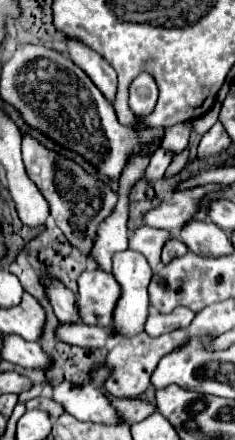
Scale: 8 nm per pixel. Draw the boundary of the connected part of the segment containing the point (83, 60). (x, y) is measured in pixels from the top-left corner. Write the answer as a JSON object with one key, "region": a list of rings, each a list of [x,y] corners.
{"region":[[[68,40],[68,54],[80,68],[84,68],[84,72],[104,92],[106,100],[114,102],[116,100],[116,84],[118,84],[114,68],[110,68],[106,64],[106,60],[102,60],[102,56],[98,56],[96,52],[90,52],[90,48],[86,48],[84,44],[78,44],[76,40]]]}

